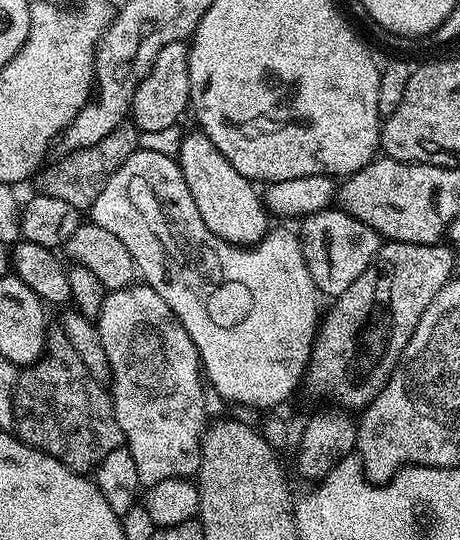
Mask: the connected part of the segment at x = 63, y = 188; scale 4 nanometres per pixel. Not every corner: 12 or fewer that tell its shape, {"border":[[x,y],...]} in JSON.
{"border":[[135,125],[65,153],[35,189],[87,211],[138,149]]}

